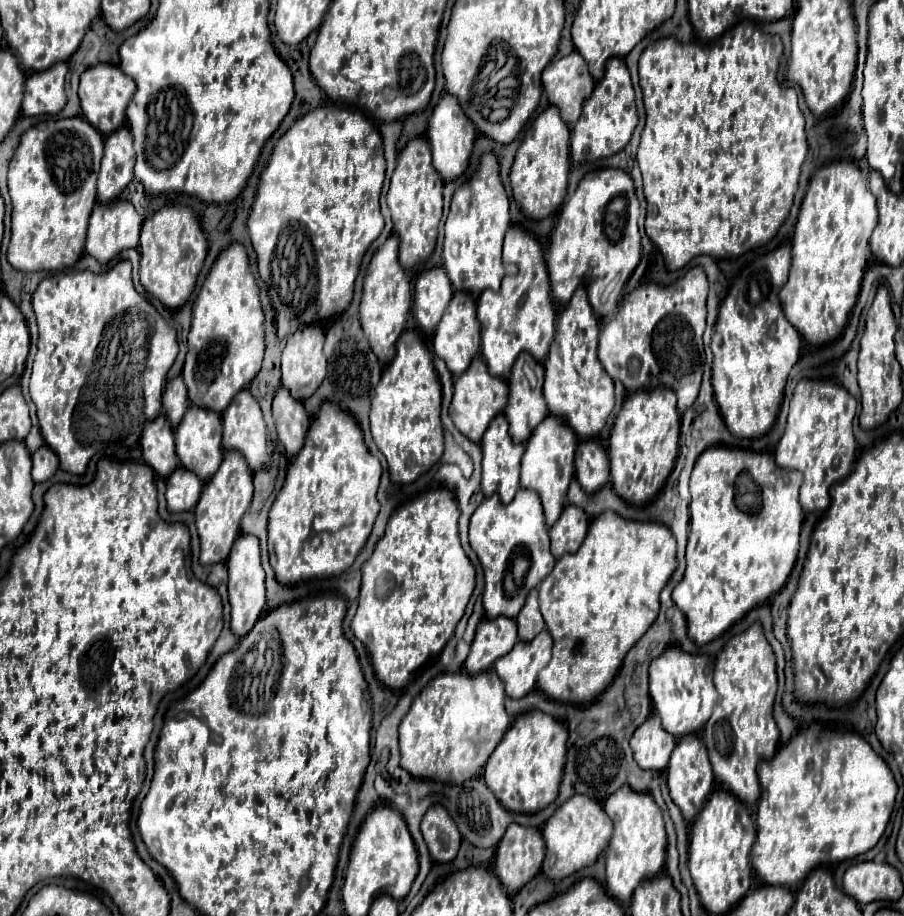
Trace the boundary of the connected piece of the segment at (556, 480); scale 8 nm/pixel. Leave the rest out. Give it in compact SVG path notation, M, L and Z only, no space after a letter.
M547 418L539 424L539 430L527 440L525 444L525 456L521 462L521 486L535 490L541 496L543 508L545 508L545 518L547 526L553 526L557 518L561 516L567 500L567 490L569 484L575 476L575 448L577 448L577 438L559 422L559 418Z

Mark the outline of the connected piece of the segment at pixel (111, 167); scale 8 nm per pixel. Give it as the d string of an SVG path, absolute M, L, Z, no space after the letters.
M123 126L115 134L109 134L105 138L105 154L97 182L99 202L109 204L119 198L119 194L133 180L133 166L135 166L133 138L131 132Z

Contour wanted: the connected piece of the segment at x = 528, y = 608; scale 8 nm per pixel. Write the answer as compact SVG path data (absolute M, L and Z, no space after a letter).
M533 590L523 606L523 610L519 612L519 616L515 618L517 626L519 626L519 640L521 642L531 642L543 628L545 622L541 618L539 612L539 604L537 604L537 590Z

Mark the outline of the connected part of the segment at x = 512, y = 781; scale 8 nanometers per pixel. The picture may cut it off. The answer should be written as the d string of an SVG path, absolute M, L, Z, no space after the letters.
M539 710L523 714L507 730L501 744L489 756L483 780L495 794L499 804L509 812L535 814L547 808L559 794L567 754L567 726Z

